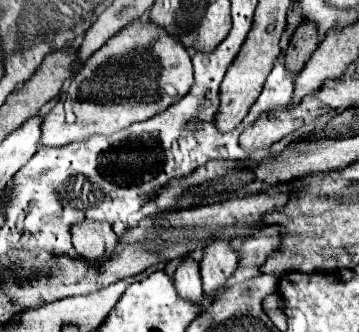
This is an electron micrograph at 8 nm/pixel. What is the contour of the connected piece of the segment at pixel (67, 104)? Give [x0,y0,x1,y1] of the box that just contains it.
[40,16,194,146]

